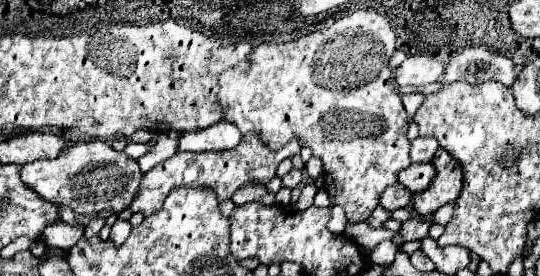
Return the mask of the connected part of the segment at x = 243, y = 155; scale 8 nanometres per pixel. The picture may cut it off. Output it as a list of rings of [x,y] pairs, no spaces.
[[[254,133],[242,135],[238,147],[228,149],[228,151],[204,151],[204,153],[178,151],[176,155],[172,155],[170,159],[158,163],[154,169],[150,169],[148,173],[142,175],[142,181],[140,181],[140,187],[138,187],[138,197],[134,197],[134,201],[130,203],[130,209],[132,209],[132,213],[142,213],[144,217],[152,215],[158,209],[162,209],[164,199],[168,197],[168,193],[174,187],[204,187],[204,189],[212,189],[216,193],[218,201],[226,201],[240,187],[266,185],[268,181],[272,181],[276,177],[278,165],[286,157],[294,157],[298,151],[300,151],[300,143],[298,141],[290,141],[280,151],[270,151],[268,147],[264,147],[260,143],[260,139]]]

